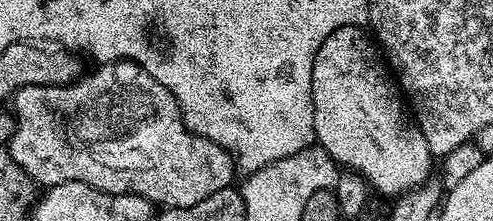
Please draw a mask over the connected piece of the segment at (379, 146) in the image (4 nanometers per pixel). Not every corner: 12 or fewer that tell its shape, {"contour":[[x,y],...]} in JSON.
{"contour":[[342,26],[312,71],[315,143],[402,196],[434,157],[373,37]]}

